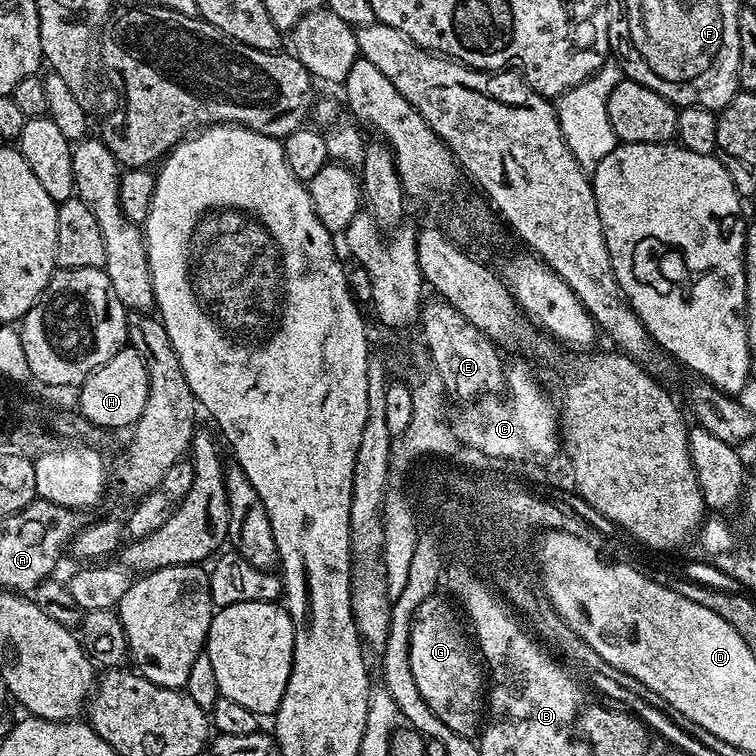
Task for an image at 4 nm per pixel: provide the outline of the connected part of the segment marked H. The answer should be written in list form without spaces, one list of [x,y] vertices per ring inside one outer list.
[[[131,346],[119,348],[105,364],[98,366],[79,385],[80,403],[78,409],[94,426],[103,430],[110,428],[131,429],[136,419],[142,414],[148,397],[148,375],[146,362]]]

